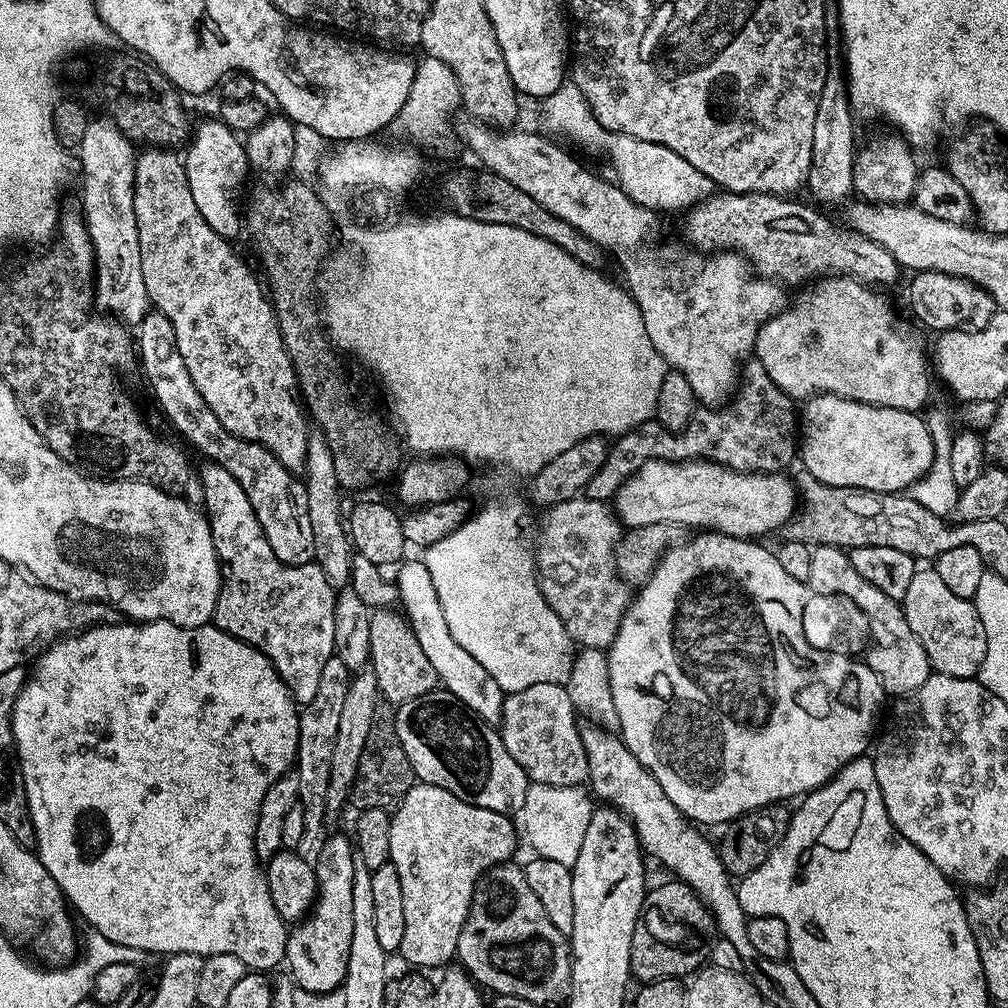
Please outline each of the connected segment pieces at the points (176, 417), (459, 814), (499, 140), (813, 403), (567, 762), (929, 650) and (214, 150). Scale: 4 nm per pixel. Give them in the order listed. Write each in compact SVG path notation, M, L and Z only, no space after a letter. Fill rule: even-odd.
M150 310L146 313L137 332L140 333L135 333L134 340L138 345L138 364L140 360L144 376L165 418L204 455L205 461L234 474L238 486L246 490L246 498L250 498L254 514L258 514L258 522L266 534L266 542L270 542L270 550L274 550L283 564L313 563L314 533L310 530L308 495L303 483L290 469L282 466L270 450L249 440L239 440L220 425L218 418L214 418L210 406L206 406L202 394L198 394L194 382L190 382L190 370L186 370L186 362L182 362L182 354L178 354L174 330L161 312Z
M419 782L413 783L412 789L401 798L391 818L390 862L402 882L402 910L406 913L406 931L402 934L399 955L413 969L440 970L453 963L458 934L462 934L477 882L495 864L509 863L515 857L512 855L516 852L518 828L512 825L511 815L468 804L462 798L454 798L450 790L442 790L442 786Z
M471 118L463 119L454 124L459 143L464 148L468 147L484 163L481 165L487 171L498 174L498 178L506 178L506 182L530 194L538 206L546 206L550 214L562 218L562 222L570 222L570 226L586 234L586 238L599 244L605 253L612 255L613 252L616 255L624 271L623 283L642 314L642 322L646 326L646 334L650 334L650 342L654 342L654 350L658 350L671 371L682 374L682 378L690 382L690 390L694 390L697 401L705 408L719 408L727 404L742 375L742 365L753 355L758 330L762 330L771 316L783 312L789 303L790 296L784 293L785 285L757 274L752 265L735 252L716 250L705 254L700 250L682 252L670 244L663 247L660 245L660 216L653 209L635 204L619 183L611 179L603 180L590 169L583 168L564 149L551 144L547 135L544 137L536 132L521 130L497 130L487 128L482 122Z
M821 392L807 397L802 408L802 423L798 428L798 460L803 471L809 472L818 482L839 488L861 488L871 492L903 493L920 480L935 460L934 442L925 417L920 412L907 412L863 404L850 398Z
M539 683L528 686L525 690L507 693L503 702L503 718L500 723L500 736L503 745L509 751L529 781L536 784L554 786L576 786L583 785L589 774L589 759L582 744L580 722L577 722L578 711L570 698L565 685L558 683Z
M917 567L914 579L906 589L902 607L910 630L914 630L914 638L918 638L918 642L922 642L922 650L926 650L926 658L932 663L933 673L941 672L947 676L967 680L973 679L979 673L982 658L986 658L986 630L982 630L982 618L978 618L978 610L972 600L958 598L958 594L952 593L944 585L942 578L938 578L935 567Z
M212 118L212 120L202 121L197 128L195 125L194 131L187 141L187 148L188 153L183 153L182 159L186 170L186 178L190 182L190 194L194 194L194 203L198 206L198 214L202 214L202 218L206 218L208 225L219 236L233 238L232 236L242 232L242 196L240 200L240 191L244 188L244 179L250 176L244 140L237 133L229 130L220 119Z

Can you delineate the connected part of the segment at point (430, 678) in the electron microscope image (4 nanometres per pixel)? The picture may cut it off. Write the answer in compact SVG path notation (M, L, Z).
M391 607L377 608L370 618L370 670L377 678L379 695L393 706L405 704L438 688L436 671L430 666L411 625L399 611Z

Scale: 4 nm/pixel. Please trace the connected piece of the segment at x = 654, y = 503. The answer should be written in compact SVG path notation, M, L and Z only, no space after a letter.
M651 460L646 462L646 466L639 468L622 487L616 491L614 497L614 515L625 529L641 528L642 526L650 526L654 522L670 522L671 524L680 524L686 530L711 530L721 532L727 536L738 536L741 538L764 538L767 532L783 529L796 514L798 507L798 493L796 485L791 479L787 480L787 475L779 472L739 472L733 468L727 468L721 464L715 464L710 460Z

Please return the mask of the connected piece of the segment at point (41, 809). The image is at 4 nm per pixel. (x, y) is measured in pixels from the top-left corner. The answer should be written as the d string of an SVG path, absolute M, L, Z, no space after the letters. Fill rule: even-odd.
M149 620L147 622L100 624L97 628L87 628L84 632L77 632L71 636L63 637L57 640L52 647L44 649L39 656L35 657L31 668L30 675L25 679L24 689L16 695L16 701L12 707L12 741L16 743L16 759L20 761L20 773L26 790L28 813L32 819L34 834L36 835L34 851L39 856L42 866L46 866L50 878L54 878L54 882L58 882L65 901L75 911L76 908L80 911L81 918L89 924L87 927L91 931L102 934L110 942L114 942L118 946L130 946L134 950L142 950L146 954L152 954L152 952L164 952L163 954L181 952L182 954L194 954L201 958L213 956L214 954L234 954L238 958L242 958L245 969L265 974L271 973L271 968L276 968L279 964L281 967L285 963L284 955L286 954L290 928L278 914L278 910L274 910L274 902L270 902L270 890L264 877L264 869L261 861L256 859L254 830L258 822L258 810L262 806L262 798L266 798L266 790L270 790L270 786L274 786L274 782L278 778L282 778L284 773L295 765L300 713L296 701L293 700L290 694L290 690L282 682L282 678L274 670L271 662L258 649L250 647L246 642L242 642L230 634L226 634L222 629L213 626L211 623L203 624L197 628L179 628L165 620Z

